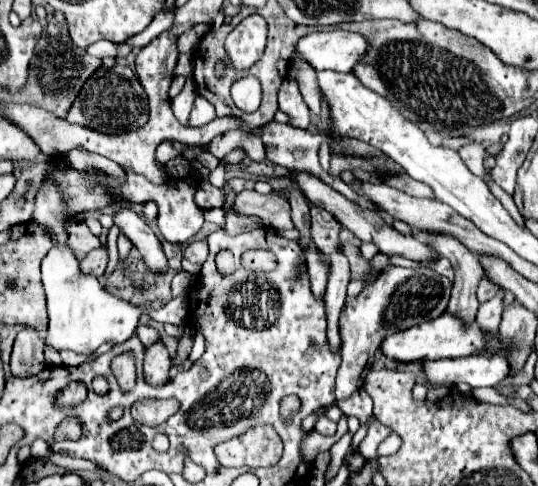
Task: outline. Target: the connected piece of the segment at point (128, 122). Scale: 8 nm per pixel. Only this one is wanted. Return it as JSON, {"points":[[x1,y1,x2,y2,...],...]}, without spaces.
{"points":[[119,64,115,68,99,66,99,70,95,70,95,74,83,84,79,98,75,98,75,102,71,104,71,110,65,120,103,134,125,134,137,130,145,126,149,118,147,108,141,110,141,92,143,88,137,76,131,74,127,66,119,66]]}

